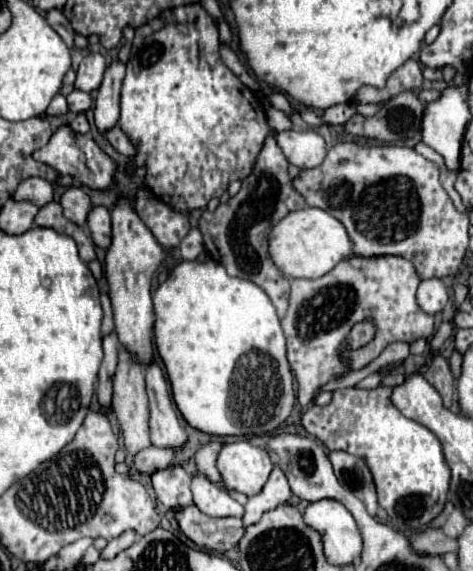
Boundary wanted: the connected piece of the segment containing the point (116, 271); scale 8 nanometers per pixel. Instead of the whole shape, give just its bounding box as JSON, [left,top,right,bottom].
[105,199,165,367]

